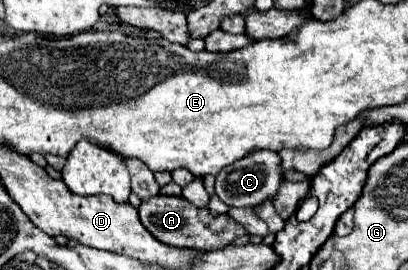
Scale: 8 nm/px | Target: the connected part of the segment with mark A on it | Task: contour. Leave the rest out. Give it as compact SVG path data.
M155 196L141 200L141 206L137 208L139 218L143 226L159 240L165 242L167 246L177 246L177 248L191 248L191 250L217 250L225 248L231 244L235 238L245 236L245 228L227 214L221 216L211 216L207 208L195 208L191 202L187 202L181 196Z

